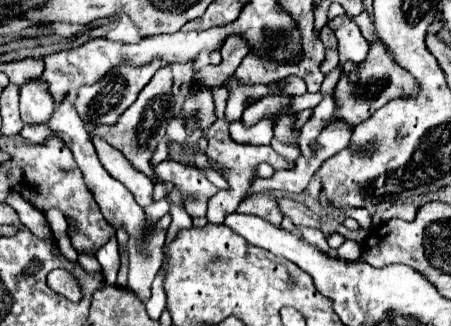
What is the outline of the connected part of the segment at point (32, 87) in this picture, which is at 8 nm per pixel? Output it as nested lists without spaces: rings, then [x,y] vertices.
[[[32,78],[20,86],[20,114],[24,124],[36,124],[48,120],[54,110],[52,94],[42,78]]]

